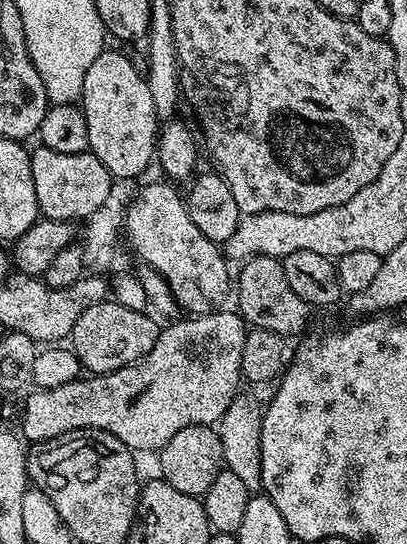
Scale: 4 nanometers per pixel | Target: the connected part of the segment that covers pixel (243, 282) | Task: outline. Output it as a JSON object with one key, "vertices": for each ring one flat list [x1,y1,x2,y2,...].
{"vertices":[[254,255,242,264,239,271,239,304,237,310,245,322,251,327,269,329,278,335,294,337,307,323,307,318,313,315,312,308,308,307,285,277,285,269,280,260,268,255]]}

